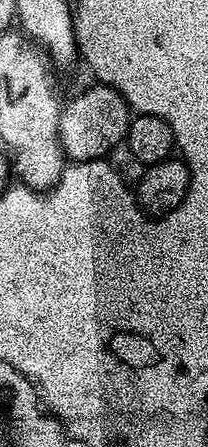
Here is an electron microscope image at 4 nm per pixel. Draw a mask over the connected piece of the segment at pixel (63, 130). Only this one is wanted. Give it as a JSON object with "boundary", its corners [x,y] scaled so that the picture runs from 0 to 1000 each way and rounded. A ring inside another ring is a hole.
{"boundary":[[[462,183],[447,190],[375,208],[346,224],[346,242],[313,239],[288,255],[288,329],[346,362],[514,351],[534,331],[601,320],[615,300],[625,244],[596,213],[514,188]]]}

